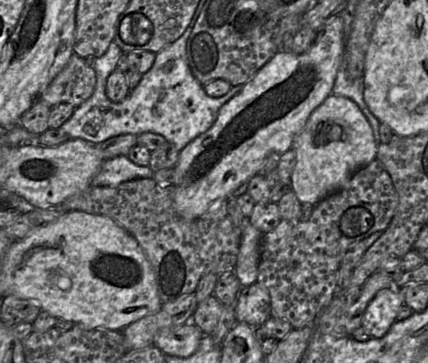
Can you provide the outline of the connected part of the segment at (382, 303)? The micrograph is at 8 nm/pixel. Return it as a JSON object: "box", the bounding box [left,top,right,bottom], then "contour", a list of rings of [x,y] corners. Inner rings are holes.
{"box":[362,289,404,338],"contour":[[[381,289],[367,306],[362,327],[372,338],[384,337],[396,322],[403,303],[404,298],[400,289]]]}

